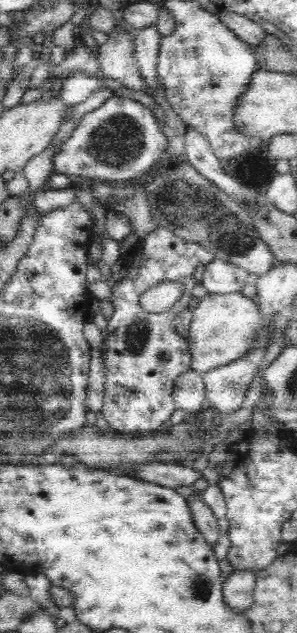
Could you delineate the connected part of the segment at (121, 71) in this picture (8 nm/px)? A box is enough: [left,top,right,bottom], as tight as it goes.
[98,28,149,94]

